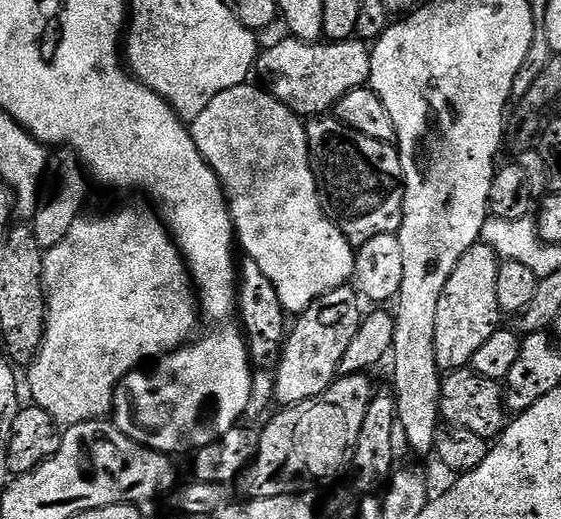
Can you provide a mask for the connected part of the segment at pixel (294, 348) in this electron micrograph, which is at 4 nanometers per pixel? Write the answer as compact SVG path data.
M353 287L333 288L316 298L293 321L282 346L282 357L278 367L273 369L274 396L282 408L291 408L293 404L308 402L324 394L339 377L340 360L347 353L356 330L360 330L364 308L358 305L360 296Z

